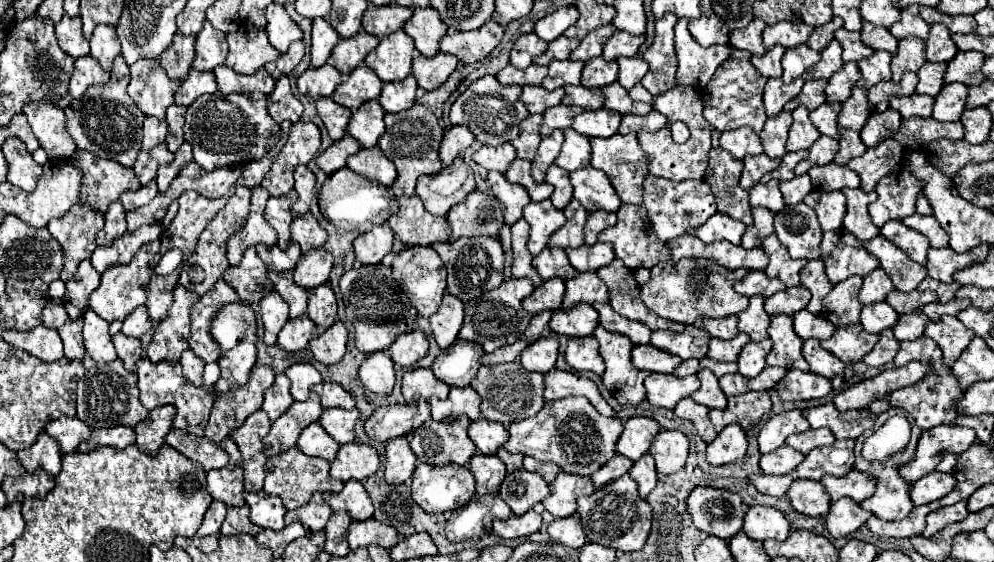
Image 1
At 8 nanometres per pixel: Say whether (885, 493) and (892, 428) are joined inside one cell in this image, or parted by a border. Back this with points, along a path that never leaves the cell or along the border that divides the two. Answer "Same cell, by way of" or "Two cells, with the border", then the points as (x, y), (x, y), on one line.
Two cells, with the border (861, 451), (862, 456), (867, 461), (886, 461), (893, 455), (902, 453), (907, 448), (912, 436), (911, 424)

